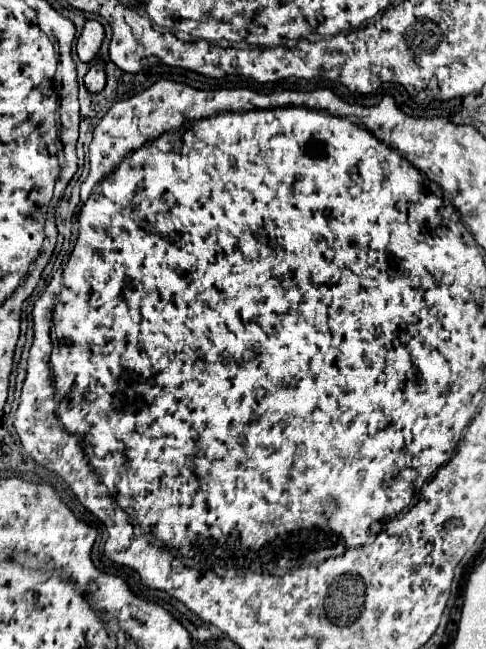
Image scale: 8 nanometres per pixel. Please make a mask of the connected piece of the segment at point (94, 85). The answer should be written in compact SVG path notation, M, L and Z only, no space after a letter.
M94 62L88 70L88 74L84 76L84 86L88 92L100 92L106 84L106 74L104 74L104 66L100 62Z

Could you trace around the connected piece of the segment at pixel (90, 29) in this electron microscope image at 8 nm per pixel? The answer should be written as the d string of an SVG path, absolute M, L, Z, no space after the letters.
M88 20L84 26L82 36L76 42L76 52L82 62L92 62L102 46L104 40L104 26L96 20Z

